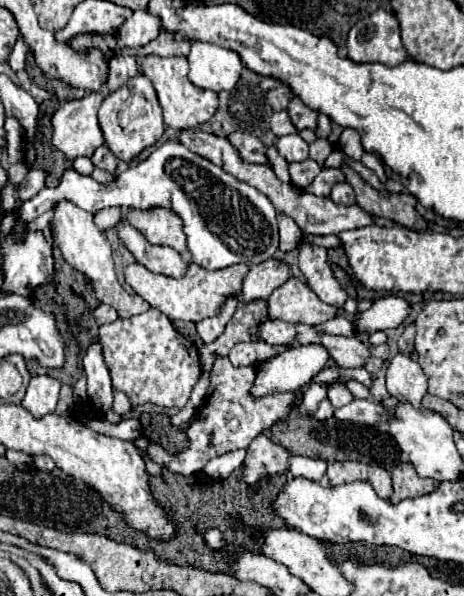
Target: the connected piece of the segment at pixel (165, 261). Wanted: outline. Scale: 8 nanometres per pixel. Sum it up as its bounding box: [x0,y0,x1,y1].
[118,222,190,278]

